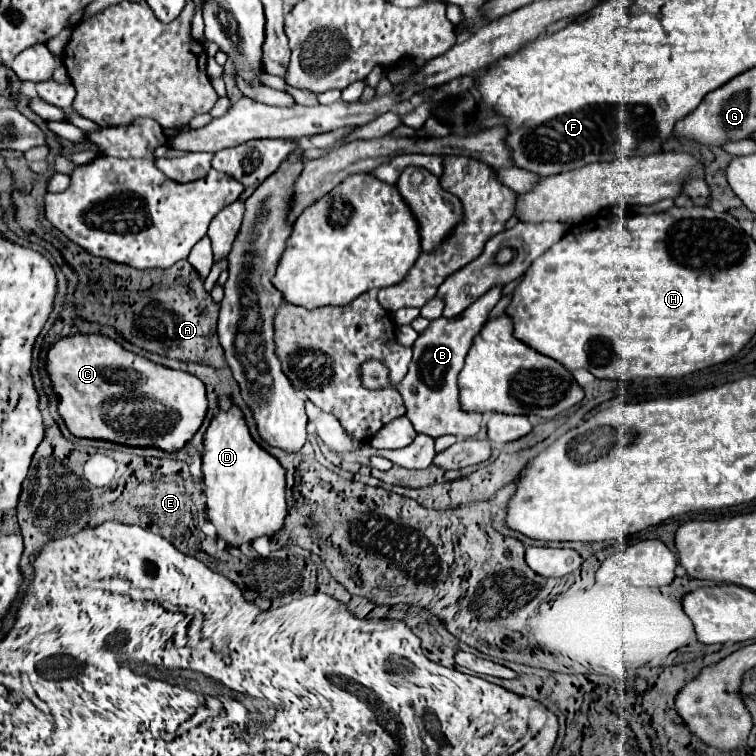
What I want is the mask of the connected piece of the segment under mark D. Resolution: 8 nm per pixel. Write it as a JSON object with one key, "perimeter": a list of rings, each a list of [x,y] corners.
{"perimeter":[[[240,406],[220,410],[210,422],[204,434],[202,474],[208,520],[230,546],[252,542],[264,534],[272,536],[282,528],[286,516],[286,470],[272,454],[254,442]]]}

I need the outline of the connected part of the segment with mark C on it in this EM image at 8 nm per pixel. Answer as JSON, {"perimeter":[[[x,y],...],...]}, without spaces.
{"perimeter":[[[76,334],[58,340],[48,350],[46,368],[50,372],[54,390],[60,396],[58,412],[68,430],[78,438],[102,438],[128,446],[158,446],[166,452],[176,452],[196,434],[208,410],[204,384],[196,376],[128,352],[124,346],[104,334]]]}

